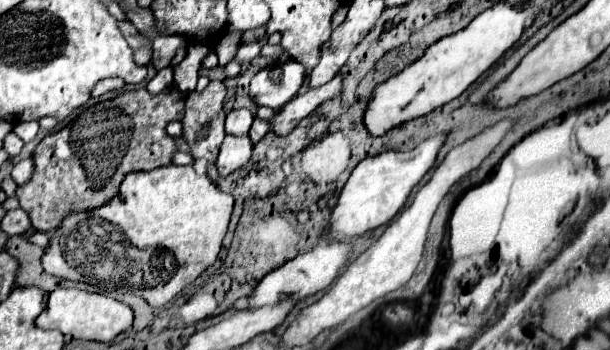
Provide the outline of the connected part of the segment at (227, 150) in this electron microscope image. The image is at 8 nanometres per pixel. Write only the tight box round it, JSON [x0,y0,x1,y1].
[215,135,253,177]

